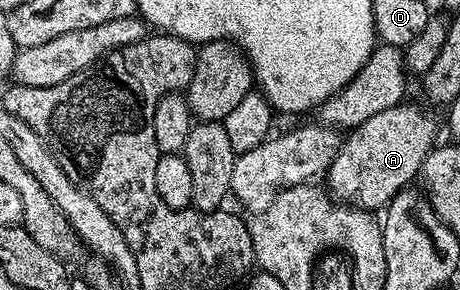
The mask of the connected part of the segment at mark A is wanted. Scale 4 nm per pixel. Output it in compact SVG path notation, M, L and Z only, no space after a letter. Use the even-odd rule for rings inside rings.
M407 104L377 111L373 119L365 119L365 123L342 138L337 155L325 174L325 185L332 198L368 211L382 210L390 205L400 189L408 188L414 177L416 180L423 160L436 144L435 121L426 113L426 108Z

